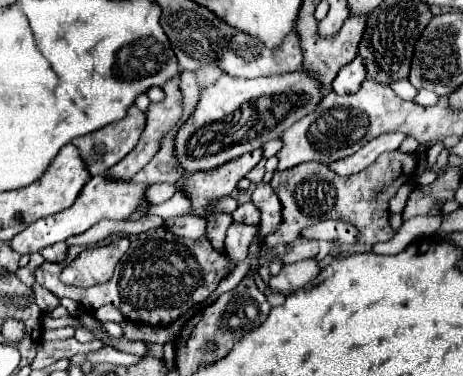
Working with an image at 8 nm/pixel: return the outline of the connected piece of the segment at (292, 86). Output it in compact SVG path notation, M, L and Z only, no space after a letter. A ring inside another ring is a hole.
M302 69L256 79L222 75L214 85L202 89L196 111L180 127L176 135L176 159L182 169L190 173L220 167L244 153L260 149L272 139L280 139L288 127L310 115L322 97L322 83L318 83L314 75L306 75Z

